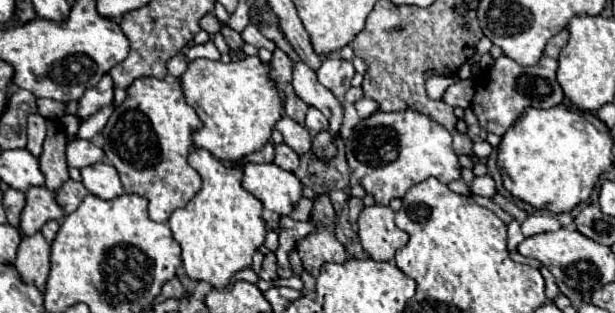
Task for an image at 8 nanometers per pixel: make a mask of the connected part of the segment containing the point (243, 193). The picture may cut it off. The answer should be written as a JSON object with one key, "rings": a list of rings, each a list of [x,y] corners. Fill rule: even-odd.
{"rings":[[[267,144],[263,150],[241,158],[235,166],[225,168],[205,148],[193,148],[189,164],[203,178],[201,192],[185,206],[171,214],[169,226],[175,242],[181,246],[183,268],[189,278],[205,280],[215,288],[225,288],[233,274],[251,266],[253,252],[263,246],[267,236],[267,224],[263,220],[263,204],[243,188],[243,166],[247,162],[271,162],[273,146]]]}

